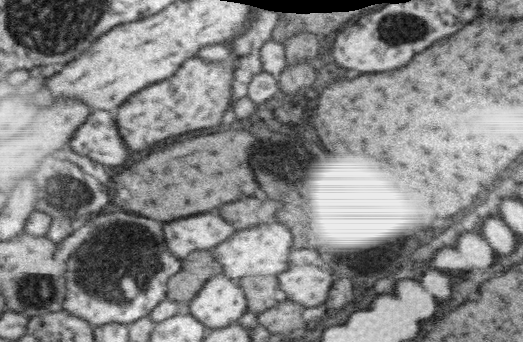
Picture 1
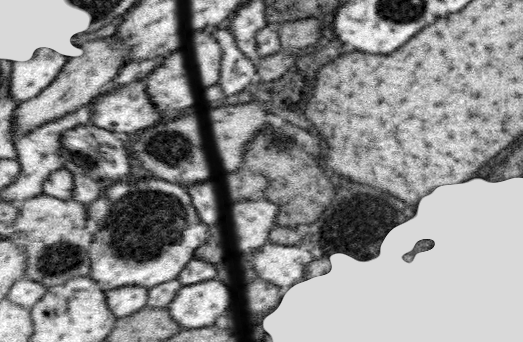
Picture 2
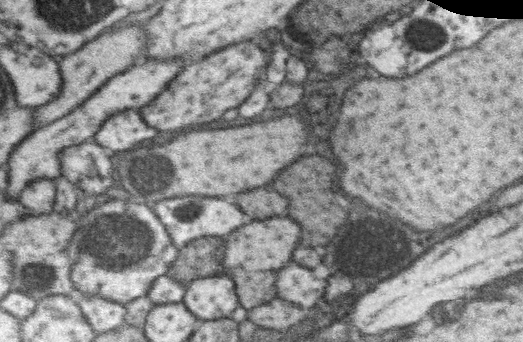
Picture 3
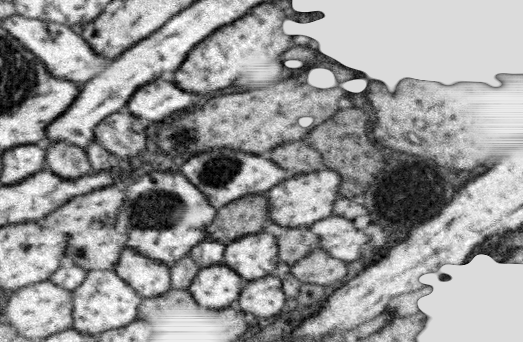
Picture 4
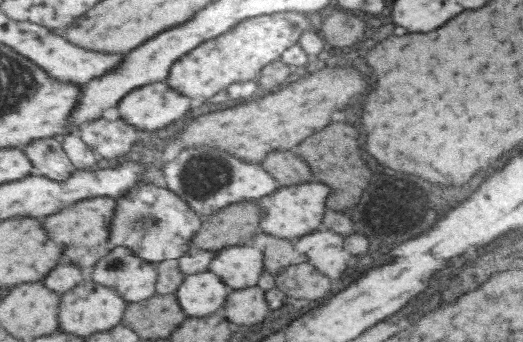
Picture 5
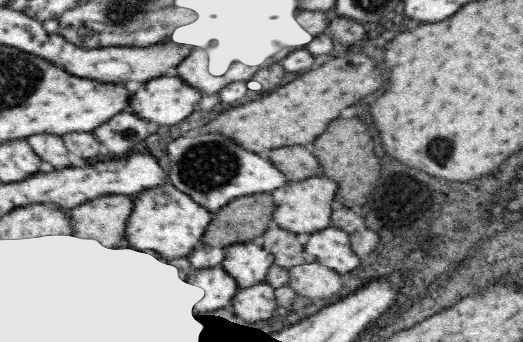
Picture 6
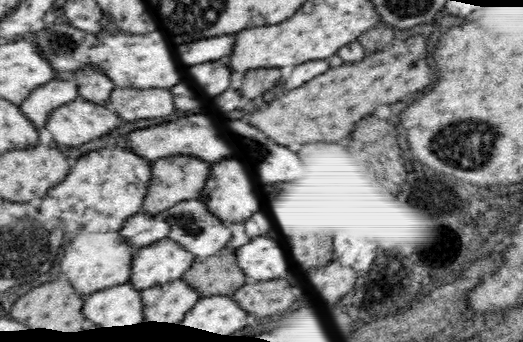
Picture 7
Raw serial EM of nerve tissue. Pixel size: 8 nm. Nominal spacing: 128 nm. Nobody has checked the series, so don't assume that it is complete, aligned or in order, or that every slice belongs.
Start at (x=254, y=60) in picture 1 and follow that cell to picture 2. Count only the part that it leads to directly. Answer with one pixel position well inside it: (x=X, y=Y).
(x=250, y=20)

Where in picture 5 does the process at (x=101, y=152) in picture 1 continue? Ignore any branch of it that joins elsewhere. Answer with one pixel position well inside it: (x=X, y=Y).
(x=151, y=109)

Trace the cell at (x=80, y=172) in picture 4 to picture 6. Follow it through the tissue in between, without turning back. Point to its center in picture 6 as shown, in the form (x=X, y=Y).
(x=53, y=149)

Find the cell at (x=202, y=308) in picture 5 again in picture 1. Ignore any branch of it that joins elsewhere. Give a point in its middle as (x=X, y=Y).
(x=180, y=339)

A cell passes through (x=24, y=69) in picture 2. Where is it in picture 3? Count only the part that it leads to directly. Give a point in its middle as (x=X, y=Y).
(x=37, y=79)

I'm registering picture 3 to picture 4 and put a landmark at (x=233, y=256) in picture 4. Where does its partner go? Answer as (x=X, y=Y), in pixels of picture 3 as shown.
(x=198, y=292)

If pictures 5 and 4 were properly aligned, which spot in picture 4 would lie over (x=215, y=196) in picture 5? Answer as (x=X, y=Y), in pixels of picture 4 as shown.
(x=235, y=182)

